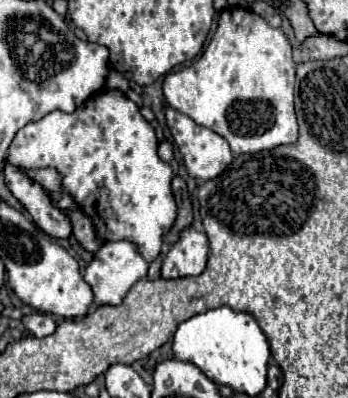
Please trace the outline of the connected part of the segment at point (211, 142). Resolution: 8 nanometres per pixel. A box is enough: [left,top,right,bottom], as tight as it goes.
[165,103,231,181]

